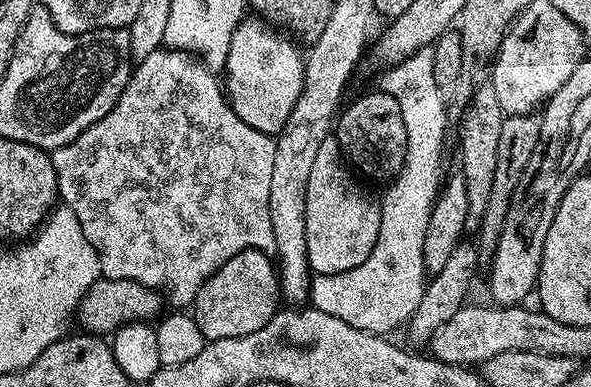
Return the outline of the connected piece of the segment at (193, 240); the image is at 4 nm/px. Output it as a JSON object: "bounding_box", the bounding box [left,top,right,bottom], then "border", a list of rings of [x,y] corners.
{"bounding_box":[50,49,275,304],"border":[[[172,49],[149,53],[149,57],[134,64],[131,79],[125,85],[117,105],[113,105],[113,109],[109,109],[109,113],[105,113],[101,121],[89,125],[89,129],[82,131],[72,143],[54,148],[50,152],[53,169],[57,173],[59,199],[62,206],[73,212],[77,221],[81,221],[81,229],[89,245],[97,249],[102,278],[131,279],[146,287],[162,289],[164,292],[167,290],[175,303],[190,304],[193,299],[191,259],[197,266],[204,267],[204,272],[210,273],[244,249],[274,252],[273,221],[269,217],[269,181],[273,177],[275,139],[253,129],[253,125],[245,125],[245,121],[241,121],[241,117],[237,117],[237,113],[232,109],[220,80],[218,83],[215,79],[218,79],[216,72],[211,71],[207,63],[200,61],[194,54]]]}

